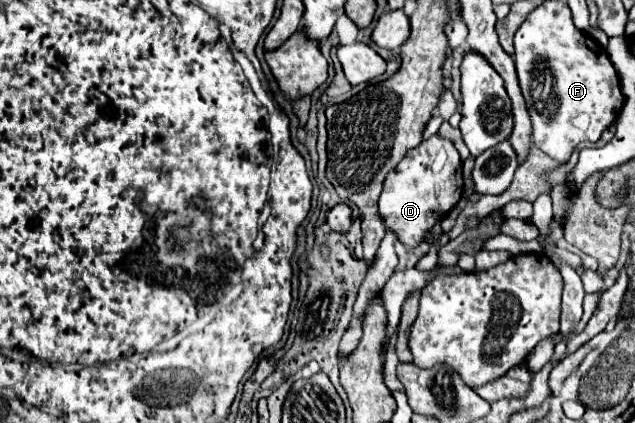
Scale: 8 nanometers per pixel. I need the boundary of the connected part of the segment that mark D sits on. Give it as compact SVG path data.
M438 133L432 135L430 139L422 141L418 147L414 147L412 151L406 153L406 157L398 163L398 167L394 171L390 171L386 183L384 183L384 189L382 189L382 195L380 195L380 215L384 215L384 223L388 229L396 231L400 241L406 245L406 247L414 247L422 241L424 233L440 219L446 217L446 213L458 203L458 199L462 197L464 193L464 179L462 179L462 159L456 151L456 147L452 145L450 139L444 139L440 137Z

